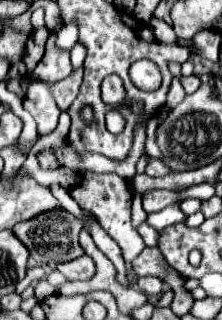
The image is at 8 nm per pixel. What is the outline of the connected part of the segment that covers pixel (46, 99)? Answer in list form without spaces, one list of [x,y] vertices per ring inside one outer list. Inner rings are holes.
[[[34,83],[28,89],[28,95],[24,97],[24,109],[34,117],[37,125],[37,139],[42,135],[48,135],[56,129],[60,109],[54,103],[48,85],[46,83]]]

